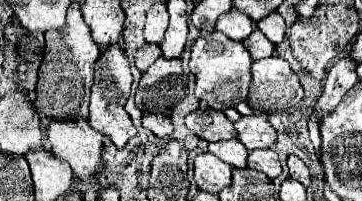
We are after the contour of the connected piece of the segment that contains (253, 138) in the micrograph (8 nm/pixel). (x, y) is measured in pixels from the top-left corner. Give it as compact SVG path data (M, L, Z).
M251 115L241 117L235 123L237 139L251 151L251 149L269 149L277 141L277 131L271 127L265 115Z

